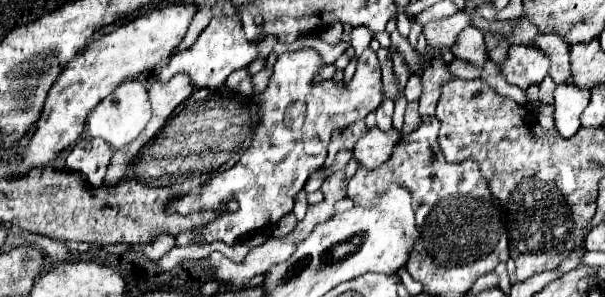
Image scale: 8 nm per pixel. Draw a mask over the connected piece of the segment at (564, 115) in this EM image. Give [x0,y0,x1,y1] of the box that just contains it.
[555,84,589,138]

